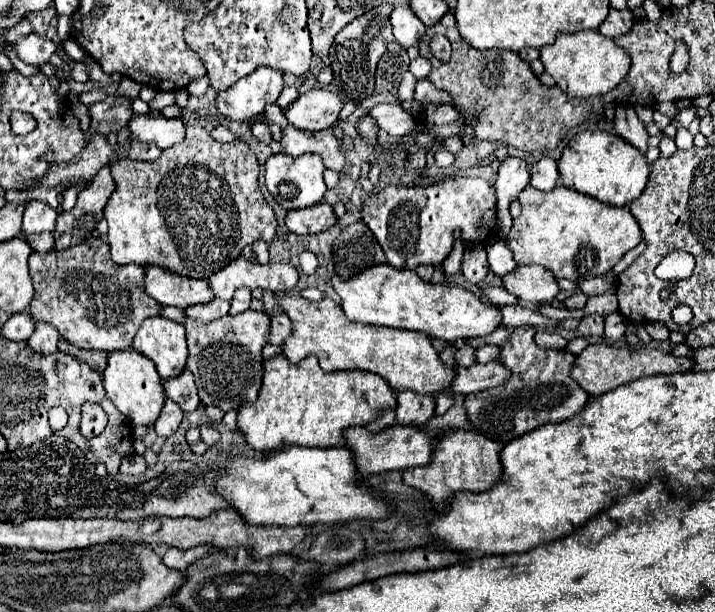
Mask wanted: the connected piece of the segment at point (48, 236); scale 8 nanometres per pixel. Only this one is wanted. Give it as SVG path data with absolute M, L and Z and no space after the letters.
M41 232L41 234L29 234L25 236L27 244L35 250L35 252L49 252L53 250L53 234L51 232Z

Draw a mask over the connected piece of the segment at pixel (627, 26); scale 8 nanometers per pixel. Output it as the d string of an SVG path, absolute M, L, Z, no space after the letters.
M613 10L609 12L607 20L599 26L599 32L607 38L617 38L627 34L633 28L633 14L631 10Z

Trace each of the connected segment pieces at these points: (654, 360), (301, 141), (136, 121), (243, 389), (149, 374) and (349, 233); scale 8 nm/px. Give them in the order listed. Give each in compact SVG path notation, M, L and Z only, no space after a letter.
M591 344L587 346L577 358L571 368L571 378L589 394L597 396L607 390L613 390L621 384L627 384L631 380L637 380L641 376L657 376L657 374L675 374L675 372L687 372L691 366L691 358L675 358L673 354L663 354L655 348L619 348L609 344Z
M287 126L283 130L281 146L283 146L283 152L287 152L291 156L301 156L307 152L319 154L325 168L329 168L329 170L341 172L341 170L349 168L349 162L345 160L345 154L331 130L307 132L307 130Z
M135 114L127 128L133 142L155 142L161 150L175 146L185 138L185 124L181 118Z
M245 310L237 316L227 314L213 322L201 322L191 318L185 320L189 344L187 368L191 368L195 376L201 404L217 406L223 412L229 412L237 410L245 402L257 400L263 378L261 348L267 344L269 322L271 320L267 314L255 310Z
M127 348L125 352L111 352L107 358L107 368L103 372L103 384L107 390L107 398L119 408L121 414L131 420L133 426L149 426L157 420L165 402L165 392L161 376L157 374L153 362L147 356L139 354L133 348Z
M355 222L341 230L333 242L333 264L339 278L351 278L373 264L383 264L385 256L381 246L375 242L371 230L363 222Z

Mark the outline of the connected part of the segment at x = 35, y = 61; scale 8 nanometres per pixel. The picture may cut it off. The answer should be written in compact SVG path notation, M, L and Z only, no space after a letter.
M37 34L19 38L15 44L17 44L17 56L19 56L25 64L33 64L33 66L39 66L39 64L49 62L49 58L51 58L57 50L57 46L51 42L51 40L41 38L41 36L37 36Z

